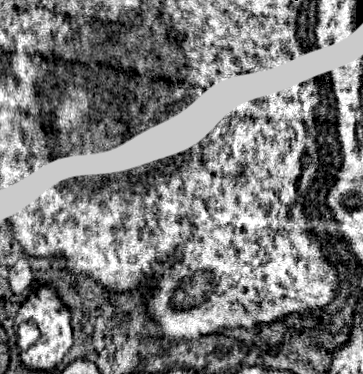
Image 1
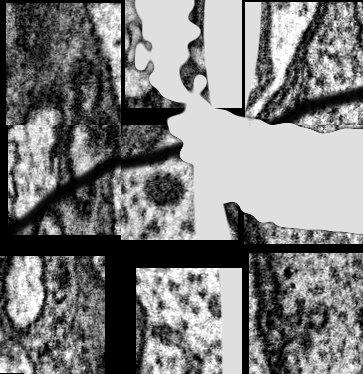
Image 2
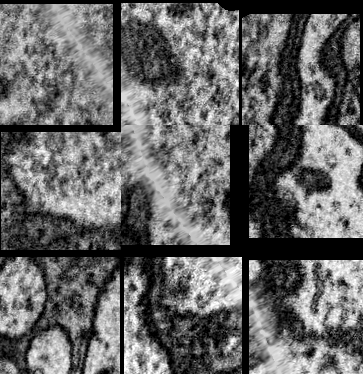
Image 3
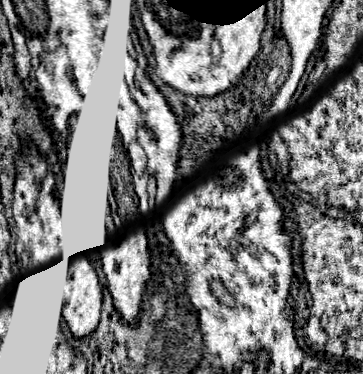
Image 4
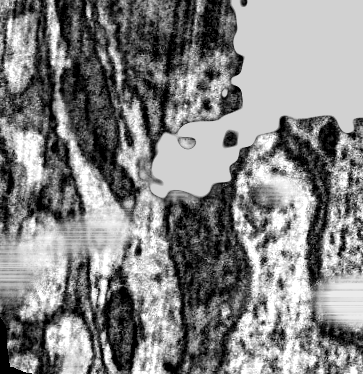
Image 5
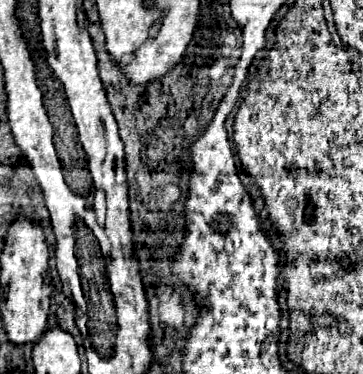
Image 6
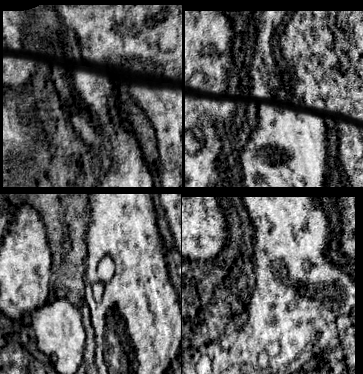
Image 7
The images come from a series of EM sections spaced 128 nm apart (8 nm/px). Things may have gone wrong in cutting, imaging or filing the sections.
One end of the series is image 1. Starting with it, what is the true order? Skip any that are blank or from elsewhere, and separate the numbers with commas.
1, 3, 7, 5, 6, 4, 2

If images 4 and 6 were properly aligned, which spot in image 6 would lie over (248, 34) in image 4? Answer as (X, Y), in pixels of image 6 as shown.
(177, 46)

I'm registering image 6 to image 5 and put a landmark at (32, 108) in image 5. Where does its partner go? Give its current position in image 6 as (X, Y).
(7, 141)

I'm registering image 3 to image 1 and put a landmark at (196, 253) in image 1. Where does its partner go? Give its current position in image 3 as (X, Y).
(167, 233)

